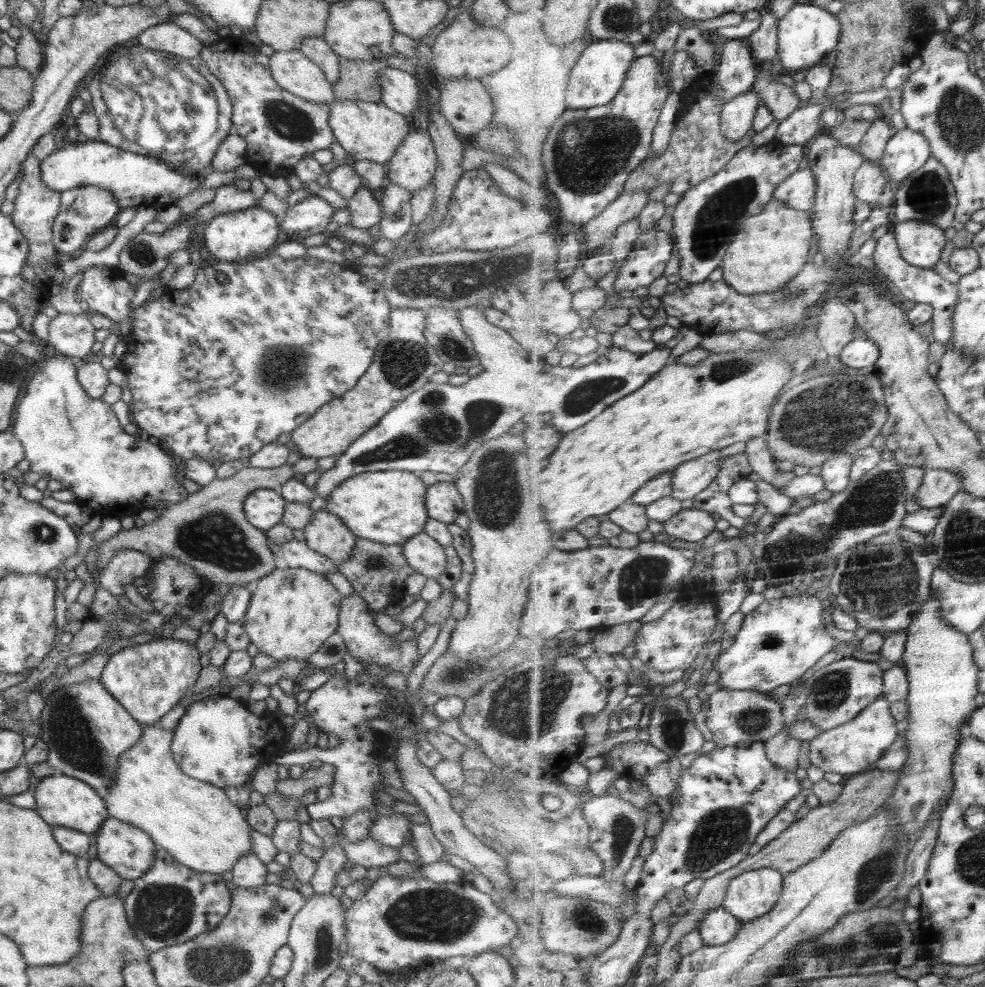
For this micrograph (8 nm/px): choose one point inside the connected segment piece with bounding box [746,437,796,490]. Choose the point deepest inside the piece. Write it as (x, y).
(761, 459)

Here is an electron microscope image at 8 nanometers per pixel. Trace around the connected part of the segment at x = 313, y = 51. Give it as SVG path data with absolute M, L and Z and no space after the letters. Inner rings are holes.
M313 36L312 38L305 38L299 50L300 53L312 60L314 65L317 65L324 72L326 80L330 84L333 85L339 81L339 57L328 46L323 37Z

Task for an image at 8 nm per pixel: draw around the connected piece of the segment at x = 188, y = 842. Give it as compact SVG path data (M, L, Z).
M158 723L143 725L140 740L119 756L117 774L104 798L107 811L110 817L132 823L149 834L158 847L168 851L180 864L200 873L222 875L253 850L251 826L245 819L245 811L228 800L223 788L184 774L171 756L172 738L173 731L163 729Z

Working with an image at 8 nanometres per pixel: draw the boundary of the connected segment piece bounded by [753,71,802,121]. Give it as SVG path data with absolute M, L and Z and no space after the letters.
M761 71L758 73L756 84L753 86L762 98L762 102L768 105L779 121L790 118L801 107L802 99L795 91L794 86L782 84L772 77L772 74Z

